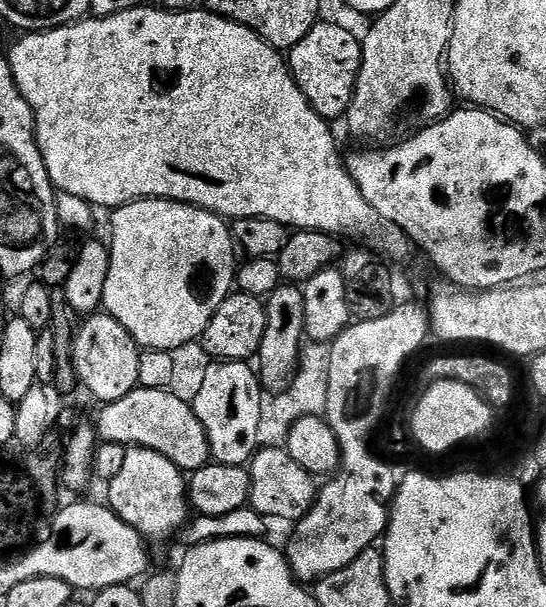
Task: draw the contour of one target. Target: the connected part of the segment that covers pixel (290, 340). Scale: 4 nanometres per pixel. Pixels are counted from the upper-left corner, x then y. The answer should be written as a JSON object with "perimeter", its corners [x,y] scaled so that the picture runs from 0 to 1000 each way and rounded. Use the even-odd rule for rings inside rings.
{"perimeter":[[[518,466],[485,491],[487,530],[484,532],[484,558],[476,558],[476,572],[469,583],[469,613],[489,649],[515,651],[538,629],[546,614],[546,595],[553,590],[559,542],[559,496],[555,471],[546,466]]]}

